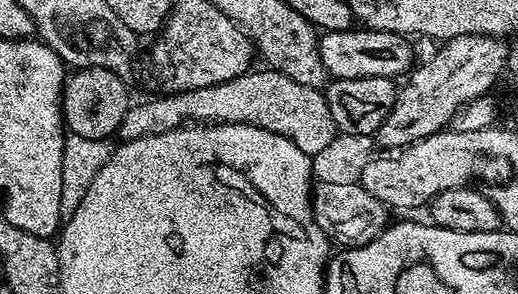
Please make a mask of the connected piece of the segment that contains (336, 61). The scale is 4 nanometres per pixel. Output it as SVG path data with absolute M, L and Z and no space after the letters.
M370 29L329 31L320 34L319 55L331 79L360 79L361 77L385 77L394 80L395 75L406 76L416 62L412 40L406 35L373 31Z

